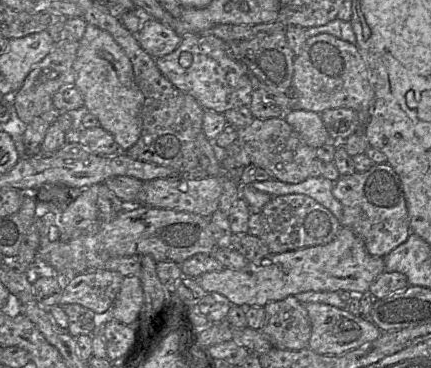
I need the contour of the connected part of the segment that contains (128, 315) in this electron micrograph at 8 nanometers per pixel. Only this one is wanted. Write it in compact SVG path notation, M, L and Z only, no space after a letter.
M138 276L124 277L119 293L112 307L102 316L95 314L96 329L108 322L116 321L125 325L138 323L144 302L144 292Z

